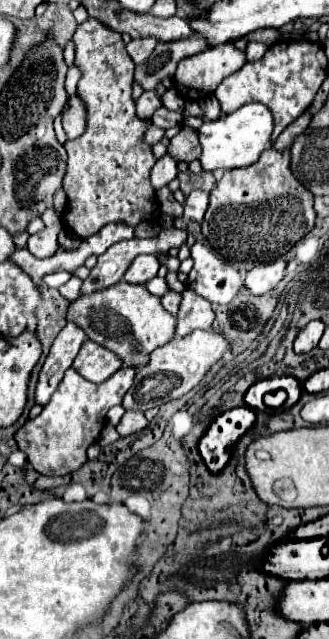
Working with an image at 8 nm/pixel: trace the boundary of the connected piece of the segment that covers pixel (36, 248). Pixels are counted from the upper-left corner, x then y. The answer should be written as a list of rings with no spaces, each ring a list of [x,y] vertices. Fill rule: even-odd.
[[[48,210],[46,216],[42,216],[46,228],[34,236],[30,236],[28,240],[28,250],[36,256],[36,258],[50,258],[60,250],[58,244],[58,232],[64,228],[64,224],[56,218],[54,210]]]

